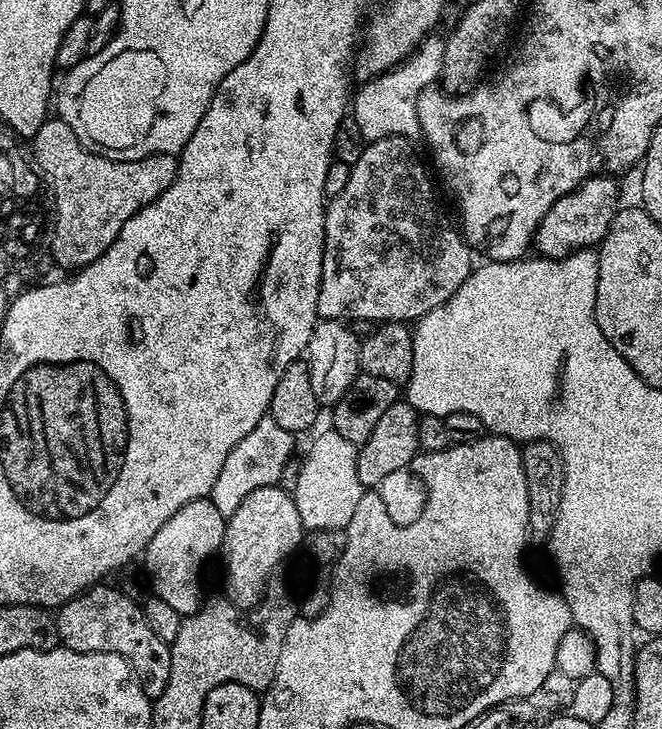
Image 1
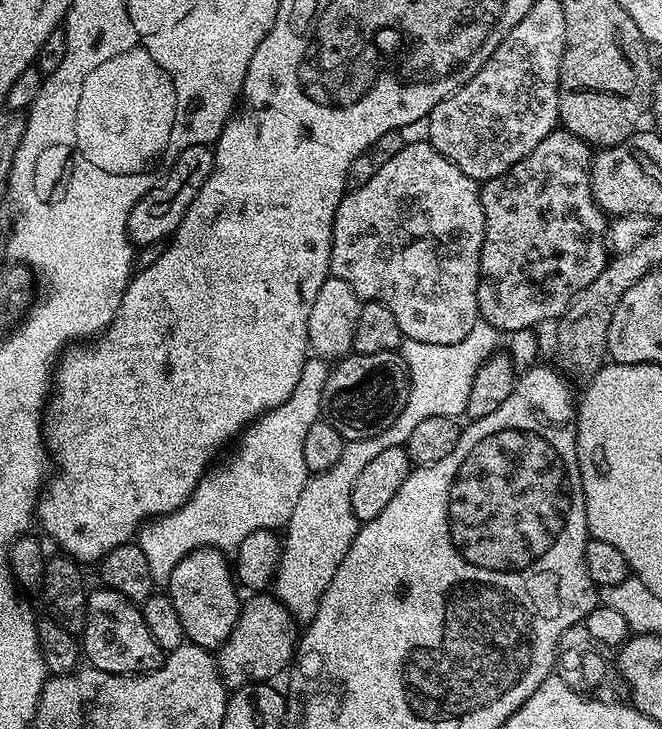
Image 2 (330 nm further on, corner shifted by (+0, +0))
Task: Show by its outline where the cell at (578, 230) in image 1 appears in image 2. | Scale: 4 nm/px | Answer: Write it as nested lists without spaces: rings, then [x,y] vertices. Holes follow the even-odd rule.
[[[557,130],[546,134],[546,138],[542,138],[542,142],[538,142],[538,146],[534,146],[532,153],[526,158],[522,158],[522,162],[510,166],[510,170],[506,170],[506,174],[498,174],[494,178],[483,181],[480,190],[482,210],[484,211],[484,241],[480,255],[479,319],[485,324],[494,326],[497,332],[501,334],[523,332],[535,329],[537,327],[535,324],[544,324],[547,320],[552,320],[551,322],[559,321],[574,297],[582,290],[586,290],[586,286],[590,286],[590,282],[594,282],[594,278],[598,278],[598,274],[602,274],[602,270],[608,265],[610,245],[606,239],[606,233],[610,220],[596,204],[596,198],[592,193],[590,173],[593,155],[593,149],[582,138],[578,138],[572,132]]]

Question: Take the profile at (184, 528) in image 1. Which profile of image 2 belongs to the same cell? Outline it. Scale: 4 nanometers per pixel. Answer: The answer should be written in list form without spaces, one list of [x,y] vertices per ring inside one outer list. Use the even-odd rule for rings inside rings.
[[[199,548],[178,562],[174,574],[170,574],[166,585],[166,595],[174,602],[178,618],[182,618],[182,630],[187,643],[200,648],[218,650],[230,638],[240,617],[242,596],[236,593],[237,581],[234,568],[219,548]]]

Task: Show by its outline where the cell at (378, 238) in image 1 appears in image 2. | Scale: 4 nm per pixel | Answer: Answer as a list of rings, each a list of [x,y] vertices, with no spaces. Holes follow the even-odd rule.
[[[429,143],[405,144],[390,162],[379,165],[366,186],[345,191],[332,227],[331,275],[342,278],[361,301],[377,300],[394,314],[402,334],[423,344],[462,342],[478,322],[480,255],[484,241],[481,185]]]

